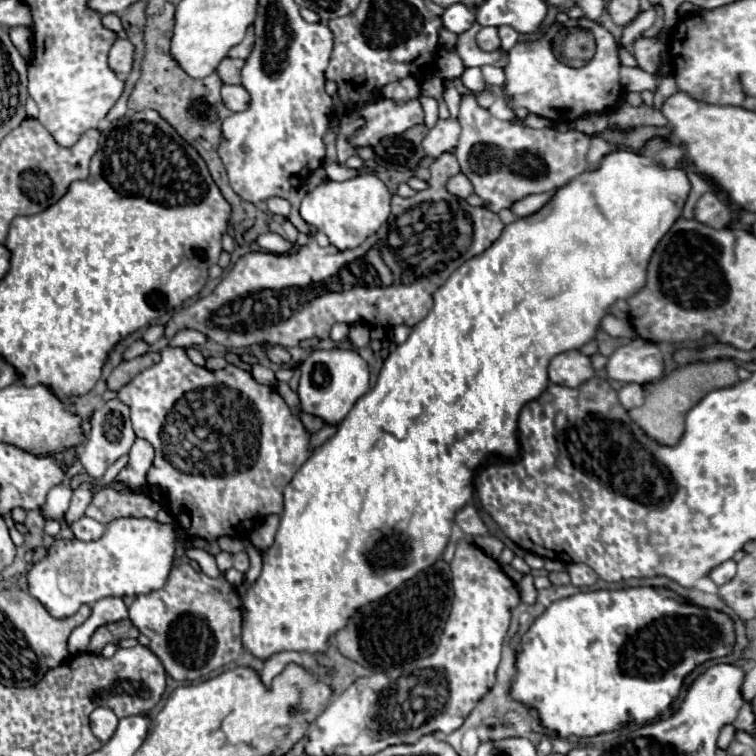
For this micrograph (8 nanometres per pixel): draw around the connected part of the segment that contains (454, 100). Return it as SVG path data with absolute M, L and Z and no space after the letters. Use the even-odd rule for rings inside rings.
M446 79L444 101L446 101L448 109L450 109L452 119L458 119L458 113L460 113L460 99L462 99L462 97L458 95L458 91L456 91L456 87L454 87L454 81L452 81L452 79Z

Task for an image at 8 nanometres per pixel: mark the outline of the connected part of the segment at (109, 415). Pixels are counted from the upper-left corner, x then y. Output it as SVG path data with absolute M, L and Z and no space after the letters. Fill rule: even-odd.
M118 397L106 401L100 409L96 409L96 411L92 413L90 425L92 425L90 437L88 437L86 445L82 447L82 451L78 453L78 459L80 459L80 463L84 465L84 469L86 469L86 473L88 473L90 477L100 479L100 477L106 473L106 469L108 469L118 457L122 457L122 455L126 455L126 453L130 451L136 435L134 435L134 431L132 431L132 423L130 423L130 409L128 409L128 405L122 403Z

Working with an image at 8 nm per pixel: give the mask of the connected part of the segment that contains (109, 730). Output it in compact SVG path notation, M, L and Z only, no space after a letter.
M98 707L90 715L90 727L92 727L92 733L102 743L106 743L114 735L114 731L118 727L118 717L108 707Z

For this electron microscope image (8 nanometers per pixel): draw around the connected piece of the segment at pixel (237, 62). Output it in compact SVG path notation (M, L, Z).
M222 59L216 73L220 75L222 83L230 83L230 85L240 85L240 69L242 69L244 61L242 59Z

